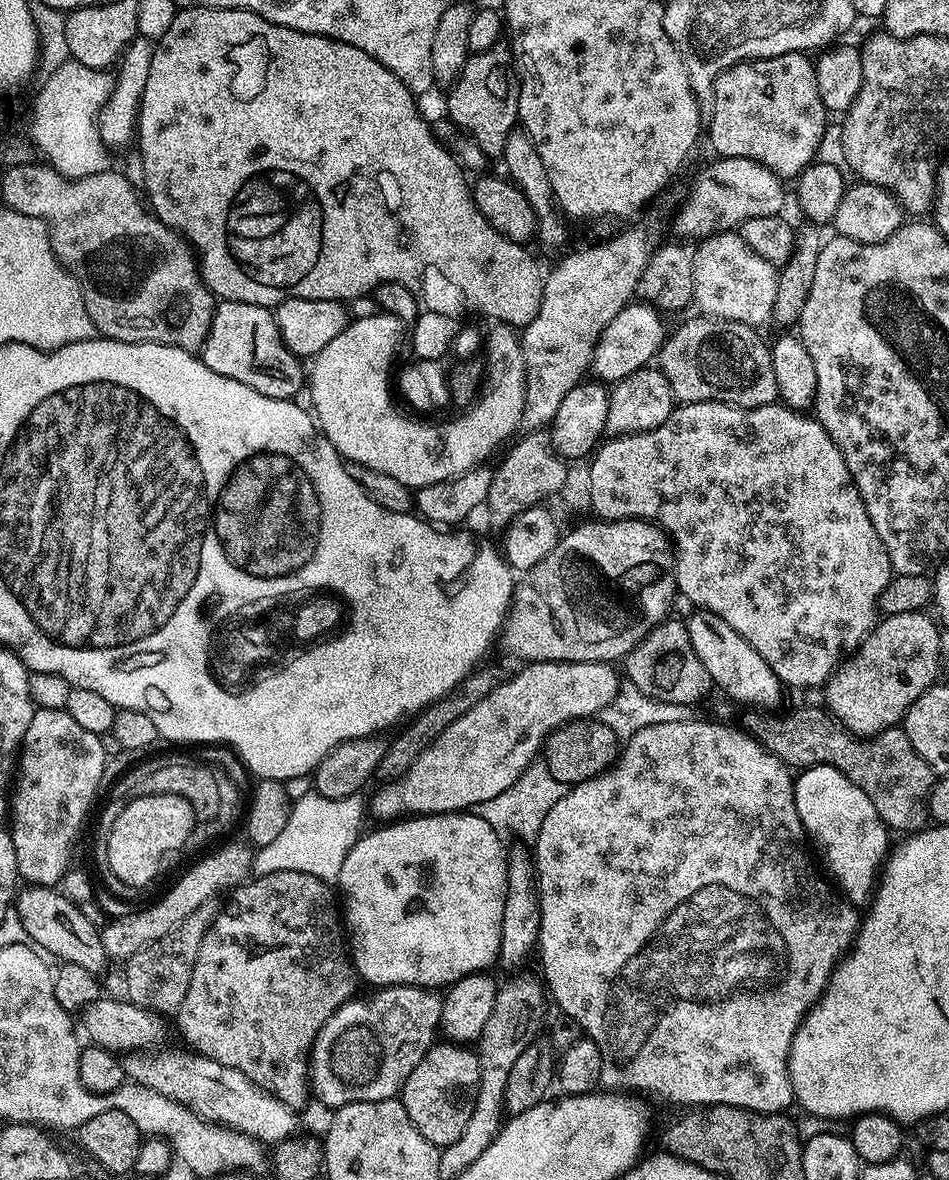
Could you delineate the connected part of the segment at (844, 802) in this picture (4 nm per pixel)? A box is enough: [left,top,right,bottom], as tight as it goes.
[794,764,890,905]

